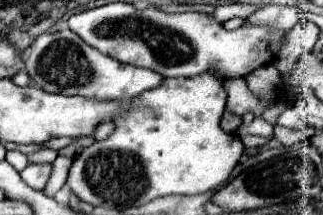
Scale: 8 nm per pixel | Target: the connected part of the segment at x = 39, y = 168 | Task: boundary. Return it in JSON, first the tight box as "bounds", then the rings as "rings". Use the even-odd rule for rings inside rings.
{"bounds":[21,163,51,189],"rings":[[[29,163],[23,171],[21,171],[21,177],[23,177],[23,181],[29,185],[29,187],[33,187],[33,189],[45,189],[45,185],[47,185],[47,181],[49,181],[49,175],[51,175],[51,165],[49,163]]]}

